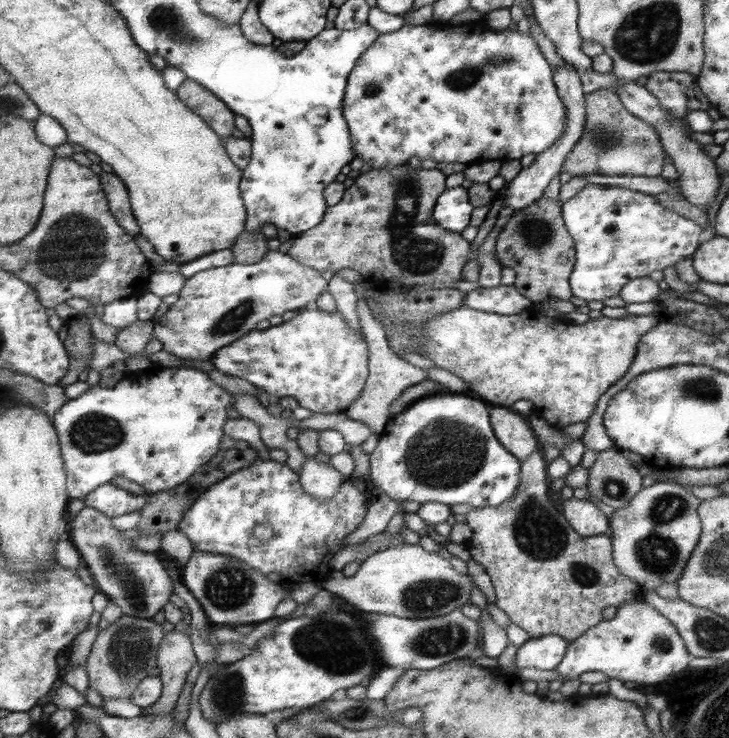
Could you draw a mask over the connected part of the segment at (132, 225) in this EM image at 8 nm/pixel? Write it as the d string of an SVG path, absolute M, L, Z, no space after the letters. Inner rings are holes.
M106 172L101 173L101 179L104 183L104 190L109 198L109 209L117 217L117 221L125 227L127 231L134 237L140 232L137 217L133 213L132 200L129 196L129 190L122 182L113 174Z

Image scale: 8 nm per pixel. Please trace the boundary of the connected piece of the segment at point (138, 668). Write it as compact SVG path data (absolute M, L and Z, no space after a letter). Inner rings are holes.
M123 615L112 626L100 631L86 661L90 689L96 690L104 699L128 698L132 700L134 692L144 678L157 668L157 653L164 639L162 625L152 619L134 618Z

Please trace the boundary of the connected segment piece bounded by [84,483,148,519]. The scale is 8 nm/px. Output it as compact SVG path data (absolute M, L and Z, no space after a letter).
M112 483L99 486L84 498L86 507L102 511L111 519L142 508L146 501L147 495L133 495Z

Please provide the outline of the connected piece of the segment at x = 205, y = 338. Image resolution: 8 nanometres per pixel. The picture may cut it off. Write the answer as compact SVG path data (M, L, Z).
M268 249L264 258L256 264L234 263L194 274L184 283L178 300L169 306L168 311L155 324L153 334L162 343L164 352L174 354L182 360L208 362L213 359L217 350L232 345L234 341L256 329L258 323L268 321L276 314L282 315L286 310L304 309L304 306L315 301L328 286L329 282L322 278L318 270L302 266L288 253Z

